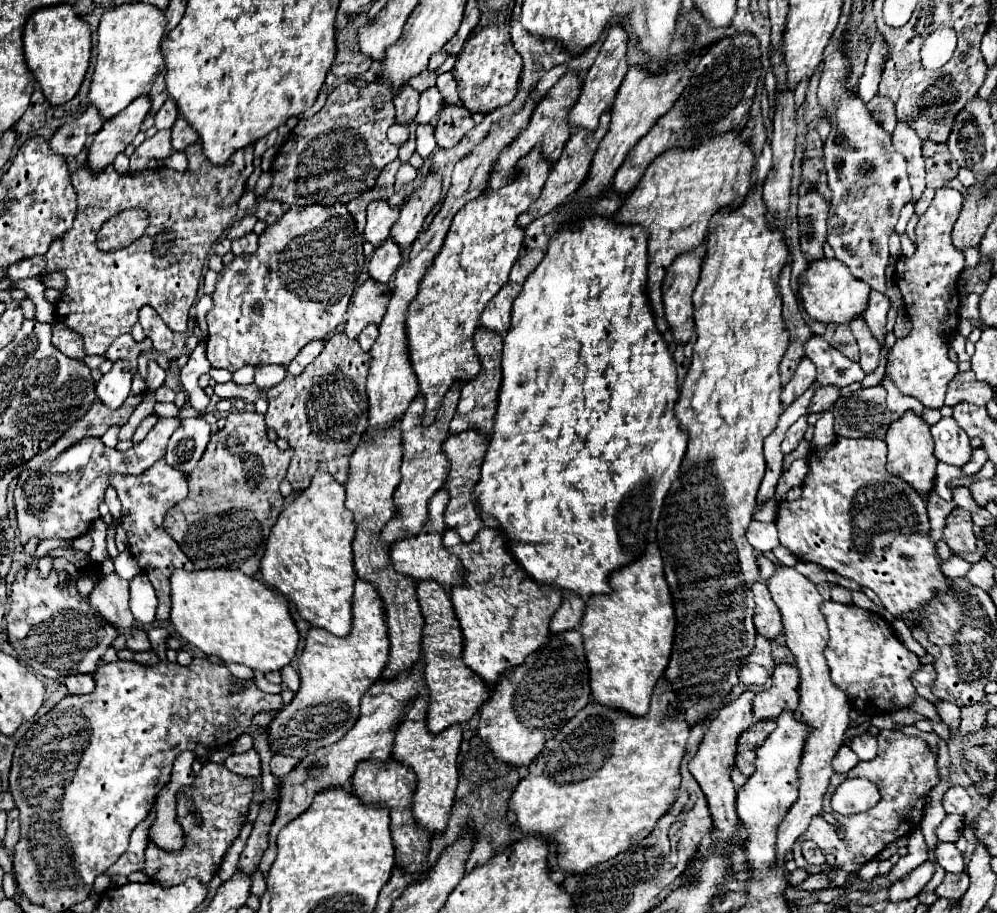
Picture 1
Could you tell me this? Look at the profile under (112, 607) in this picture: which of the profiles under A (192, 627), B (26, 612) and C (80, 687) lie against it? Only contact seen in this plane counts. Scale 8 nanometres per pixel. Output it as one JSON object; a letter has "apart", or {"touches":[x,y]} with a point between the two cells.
{"A":"apart","B":{"touches":[101,615]},"C":"apart"}

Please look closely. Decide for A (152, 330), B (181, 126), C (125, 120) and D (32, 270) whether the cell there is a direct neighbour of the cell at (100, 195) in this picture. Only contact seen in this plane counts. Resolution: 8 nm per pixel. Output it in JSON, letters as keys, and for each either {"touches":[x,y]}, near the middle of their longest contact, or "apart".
{"A":{"touches":[157,314]},"B":{"touches":[190,144]},"C":{"touches":[97,170]},"D":{"touches":[45,264]}}

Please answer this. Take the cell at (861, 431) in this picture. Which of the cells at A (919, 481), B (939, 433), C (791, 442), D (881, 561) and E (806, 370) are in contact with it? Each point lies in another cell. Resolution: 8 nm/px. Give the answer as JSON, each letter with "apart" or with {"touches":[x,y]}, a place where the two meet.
{"A":{"touches":[888,428]},"B":"apart","C":"apart","D":{"touches":[860,438]},"E":"apart"}

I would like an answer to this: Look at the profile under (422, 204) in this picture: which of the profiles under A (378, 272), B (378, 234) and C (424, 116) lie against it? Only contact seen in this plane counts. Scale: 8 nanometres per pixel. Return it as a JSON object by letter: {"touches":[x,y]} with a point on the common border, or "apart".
{"A":{"touches":[397,244]},"B":{"touches":[396,222]},"C":"apart"}

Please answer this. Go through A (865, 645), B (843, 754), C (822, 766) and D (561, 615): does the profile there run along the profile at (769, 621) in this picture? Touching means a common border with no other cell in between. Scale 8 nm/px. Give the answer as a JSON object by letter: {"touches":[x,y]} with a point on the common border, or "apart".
{"A":"apart","B":"apart","C":{"touches":[775,604]},"D":"apart"}

